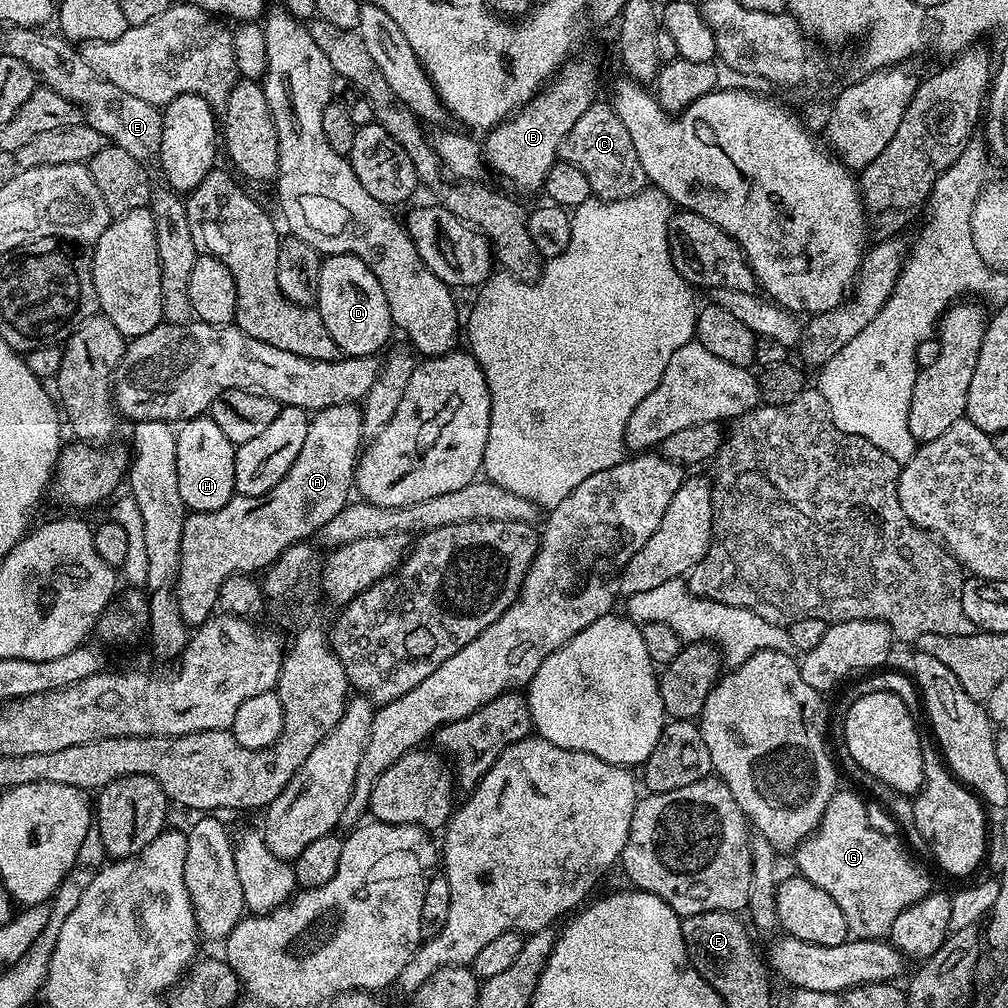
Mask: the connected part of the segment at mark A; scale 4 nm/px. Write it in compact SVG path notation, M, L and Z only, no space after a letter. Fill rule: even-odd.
M356 404L324 408L309 419L306 442L302 442L302 454L294 458L294 466L290 466L286 478L282 478L274 490L261 496L236 494L230 502L226 502L226 506L222 506L222 510L185 515L180 568L176 571L174 585L178 610L185 624L199 626L217 611L222 582L237 574L256 574L256 571L259 573L268 569L289 546L313 537L318 529L330 522L330 518L334 518L334 514L338 514L338 510L348 505L351 497L348 495L354 492L356 465L362 455L360 440L364 439L362 414Z

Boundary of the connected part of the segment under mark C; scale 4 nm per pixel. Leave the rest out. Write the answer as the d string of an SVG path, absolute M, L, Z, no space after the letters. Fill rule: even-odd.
M608 102L591 104L586 114L574 122L574 130L570 130L562 142L559 159L565 164L578 166L578 170L586 174L586 182L590 182L593 197L598 200L625 200L646 186L642 162L638 162L638 150L634 150L634 142L630 142L622 118Z

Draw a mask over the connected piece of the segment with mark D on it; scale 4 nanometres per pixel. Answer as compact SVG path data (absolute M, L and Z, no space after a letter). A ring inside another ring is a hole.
M330 256L321 263L315 307L344 356L376 356L394 333L386 294L366 262L356 256Z

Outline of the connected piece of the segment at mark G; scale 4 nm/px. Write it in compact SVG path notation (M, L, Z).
M837 791L828 803L822 822L811 836L794 849L796 856L795 871L804 876L814 886L822 886L834 902L842 910L846 918L849 933L857 940L883 940L891 937L894 918L906 910L906 906L914 906L922 898L933 891L932 876L895 840L884 832L879 832L868 817L868 808L852 792Z

